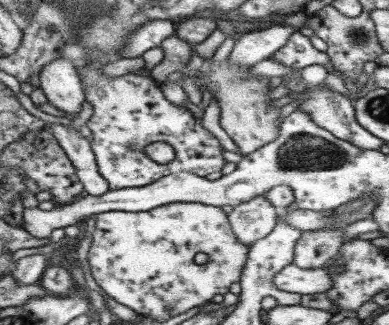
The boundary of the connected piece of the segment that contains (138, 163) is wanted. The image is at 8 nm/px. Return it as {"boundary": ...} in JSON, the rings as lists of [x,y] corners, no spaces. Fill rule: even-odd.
{"boundary":[[[75,62],[75,64],[77,64],[78,73],[80,73],[80,80],[83,85],[83,91],[85,92],[85,101],[90,103],[90,106],[92,106],[92,109],[94,110],[93,116],[86,124],[88,126],[88,129],[92,131],[91,149],[92,152],[95,154],[95,159],[100,175],[102,175],[102,177],[106,179],[110,190],[122,189],[127,187],[144,187],[149,183],[154,183],[157,179],[160,179],[165,175],[175,174],[181,171],[192,172],[196,175],[199,175],[200,177],[205,178],[208,173],[216,173],[216,171],[221,171],[222,167],[224,167],[226,161],[222,157],[223,150],[220,146],[220,143],[215,139],[216,137],[214,137],[214,135],[212,135],[212,133],[210,133],[208,129],[204,128],[201,125],[201,119],[196,121],[187,108],[174,106],[173,103],[167,101],[164,98],[164,95],[161,93],[161,89],[160,87],[158,87],[158,84],[155,83],[154,79],[152,79],[153,76],[151,76],[150,78],[146,78],[144,77],[144,75],[126,73],[122,76],[118,75],[116,77],[112,77],[100,71],[99,67],[90,66],[90,64],[83,64],[83,62],[81,62],[81,64],[79,62]],[[156,142],[164,142],[166,144],[170,144],[170,146],[174,148],[176,158],[172,162],[166,164],[160,164],[156,163],[156,161],[152,161],[152,159],[150,159],[150,157],[148,157],[148,155],[146,155],[146,153],[144,152],[144,148],[147,145]]]}

